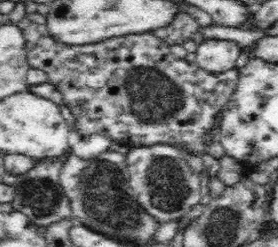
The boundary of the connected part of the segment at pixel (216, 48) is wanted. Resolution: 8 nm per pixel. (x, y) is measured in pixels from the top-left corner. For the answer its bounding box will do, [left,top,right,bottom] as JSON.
[196,40,242,72]

